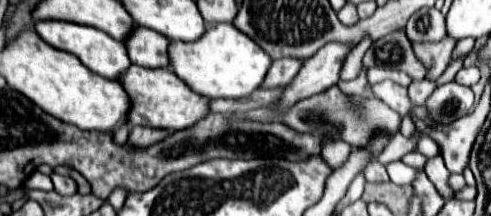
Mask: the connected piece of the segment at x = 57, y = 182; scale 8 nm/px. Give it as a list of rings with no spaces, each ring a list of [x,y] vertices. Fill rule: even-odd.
[[[56,172],[50,174],[52,182],[54,182],[54,190],[58,194],[64,194],[64,196],[70,196],[70,194],[76,194],[76,182],[70,178],[70,176],[60,176]]]

